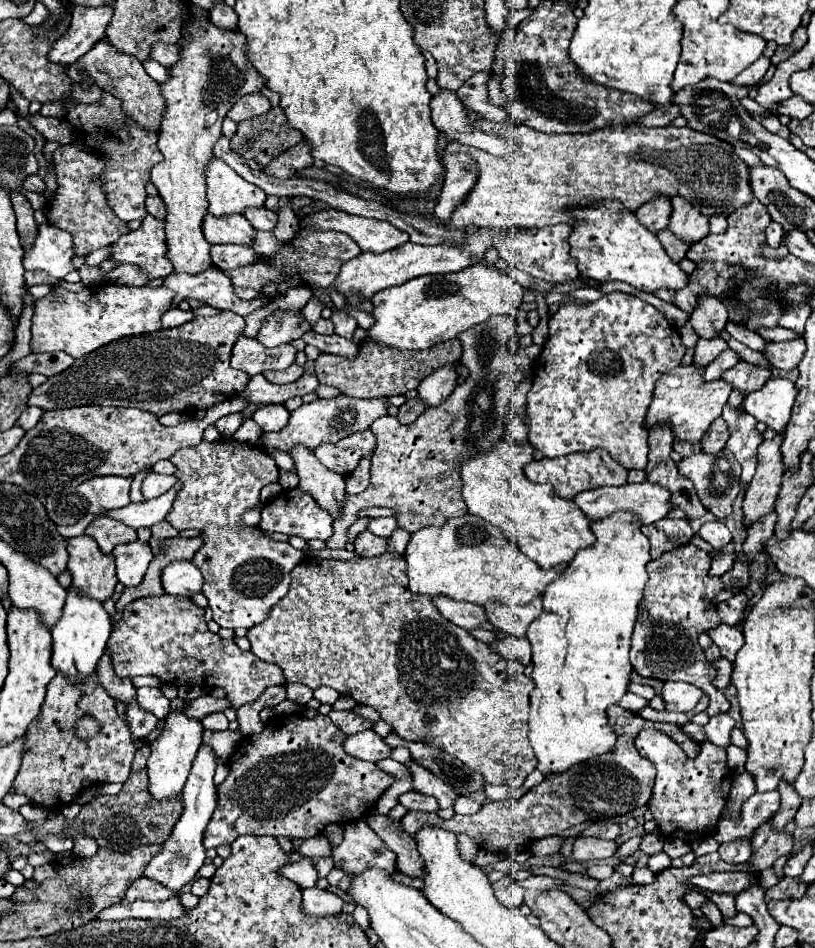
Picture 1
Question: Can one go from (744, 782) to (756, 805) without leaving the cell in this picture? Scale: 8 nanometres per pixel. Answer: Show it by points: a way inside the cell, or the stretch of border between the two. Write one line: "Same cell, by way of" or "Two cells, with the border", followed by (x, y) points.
Two cells, with the border (723, 818), (730, 818), (738, 822), (741, 817), (741, 808), (743, 807), (743, 804), (756, 791)

